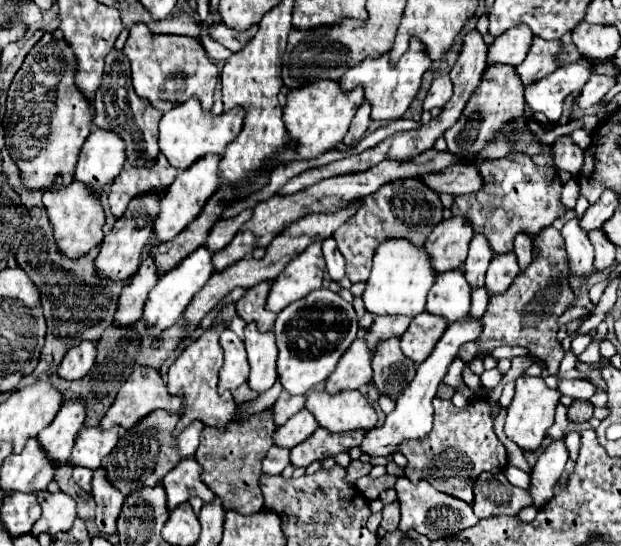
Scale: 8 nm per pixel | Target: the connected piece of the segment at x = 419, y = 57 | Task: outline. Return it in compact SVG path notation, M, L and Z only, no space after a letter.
M412 40L410 50L398 60L396 66L390 66L388 54L376 58L376 60L364 60L362 64L350 68L340 78L342 92L350 92L352 88L364 88L364 100L372 106L372 120L396 120L406 114L412 100L416 98L420 90L420 82L424 72L432 66L432 60L424 54L424 46L420 46L418 40Z

